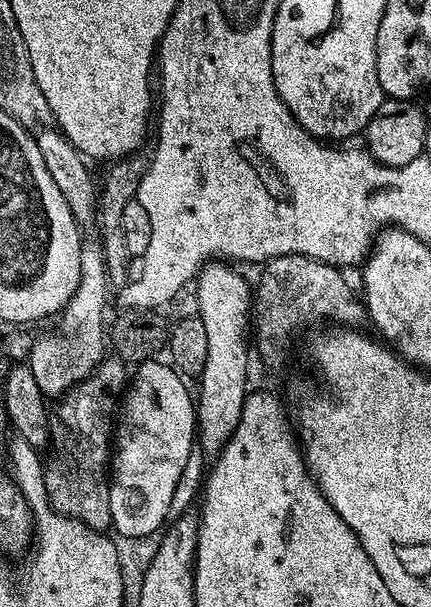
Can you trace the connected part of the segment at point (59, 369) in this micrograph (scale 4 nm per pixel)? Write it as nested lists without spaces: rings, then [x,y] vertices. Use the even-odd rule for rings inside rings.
[[[86,237],[81,243],[79,288],[75,288],[71,300],[59,315],[61,327],[42,338],[34,337],[33,347],[27,355],[27,365],[46,396],[64,396],[70,388],[88,378],[91,368],[102,361],[101,349],[107,346],[107,330],[101,327],[101,317],[105,314],[105,293],[111,290],[111,283],[105,271],[104,247],[94,238]]]

